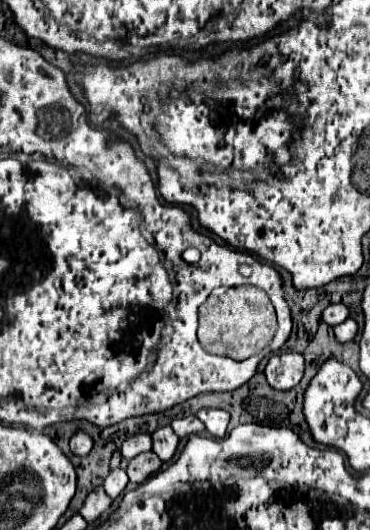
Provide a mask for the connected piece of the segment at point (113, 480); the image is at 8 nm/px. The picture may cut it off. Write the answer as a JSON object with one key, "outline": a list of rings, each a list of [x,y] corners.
{"outline":[[[113,469],[113,471],[105,477],[103,487],[105,487],[105,491],[115,499],[115,497],[117,497],[125,487],[127,487],[127,483],[129,483],[127,473],[125,473],[123,469]]]}

